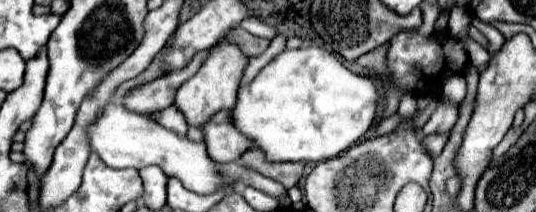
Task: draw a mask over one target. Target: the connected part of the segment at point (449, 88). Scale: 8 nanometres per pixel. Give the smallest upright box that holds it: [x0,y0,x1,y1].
[442,76,466,102]

